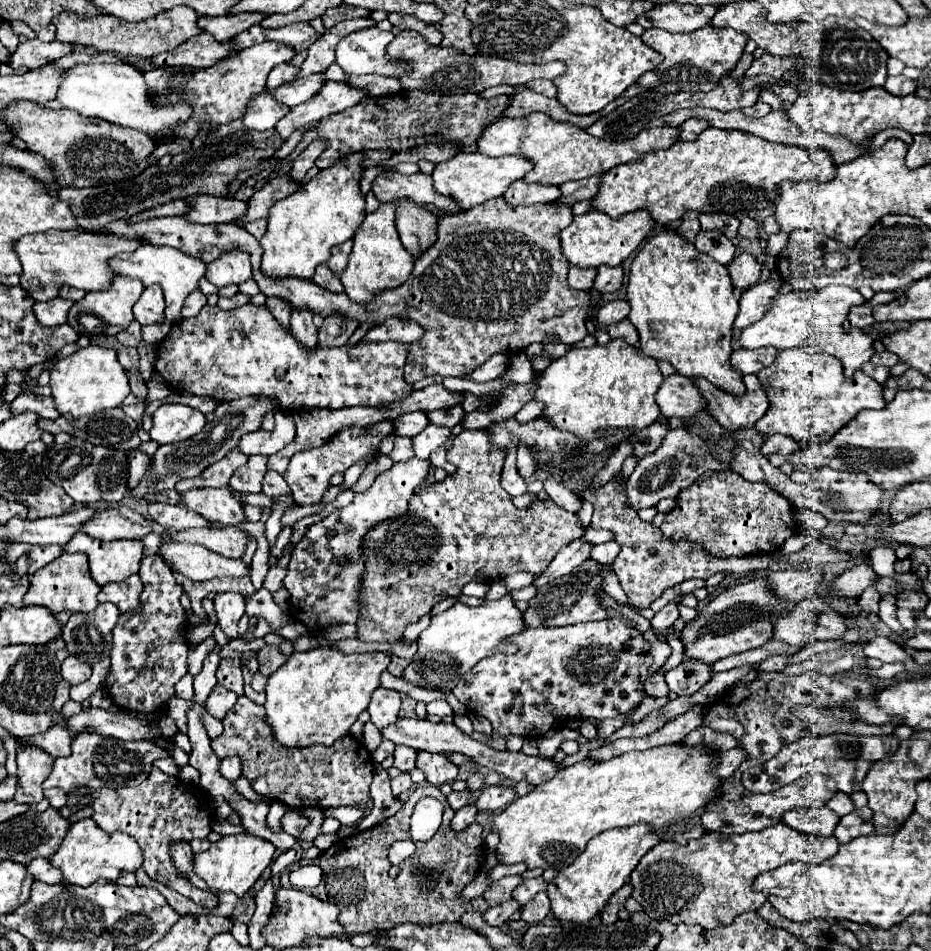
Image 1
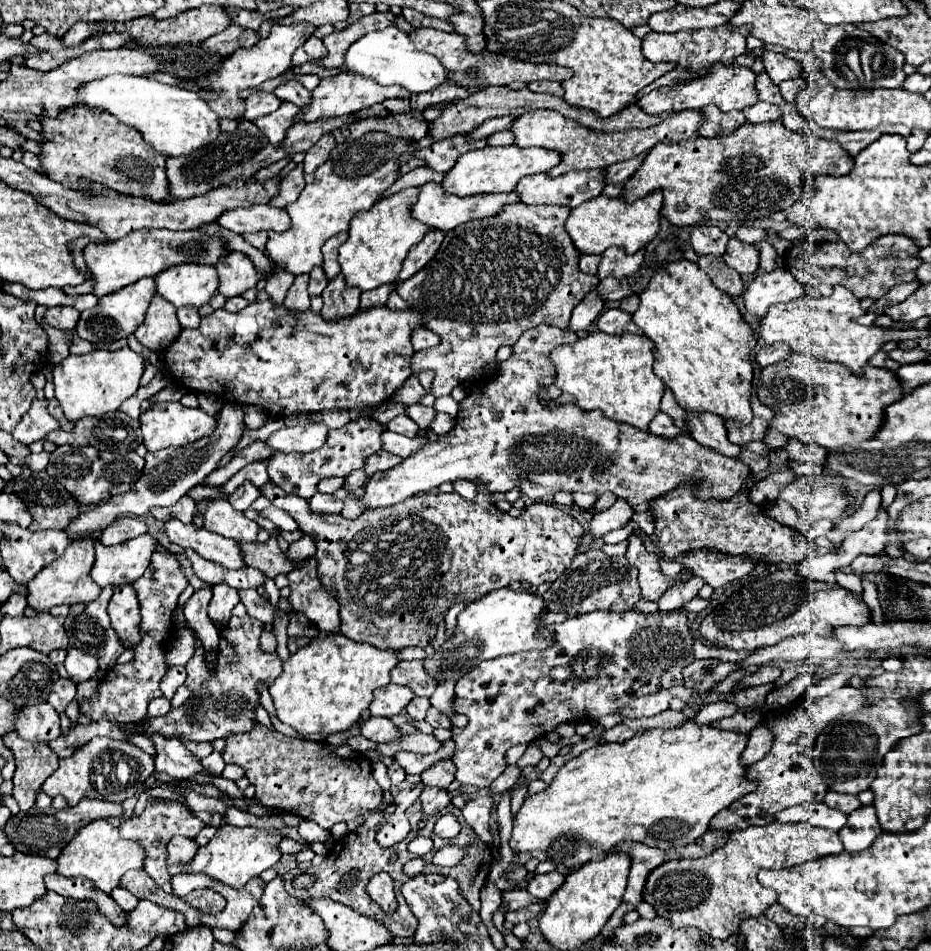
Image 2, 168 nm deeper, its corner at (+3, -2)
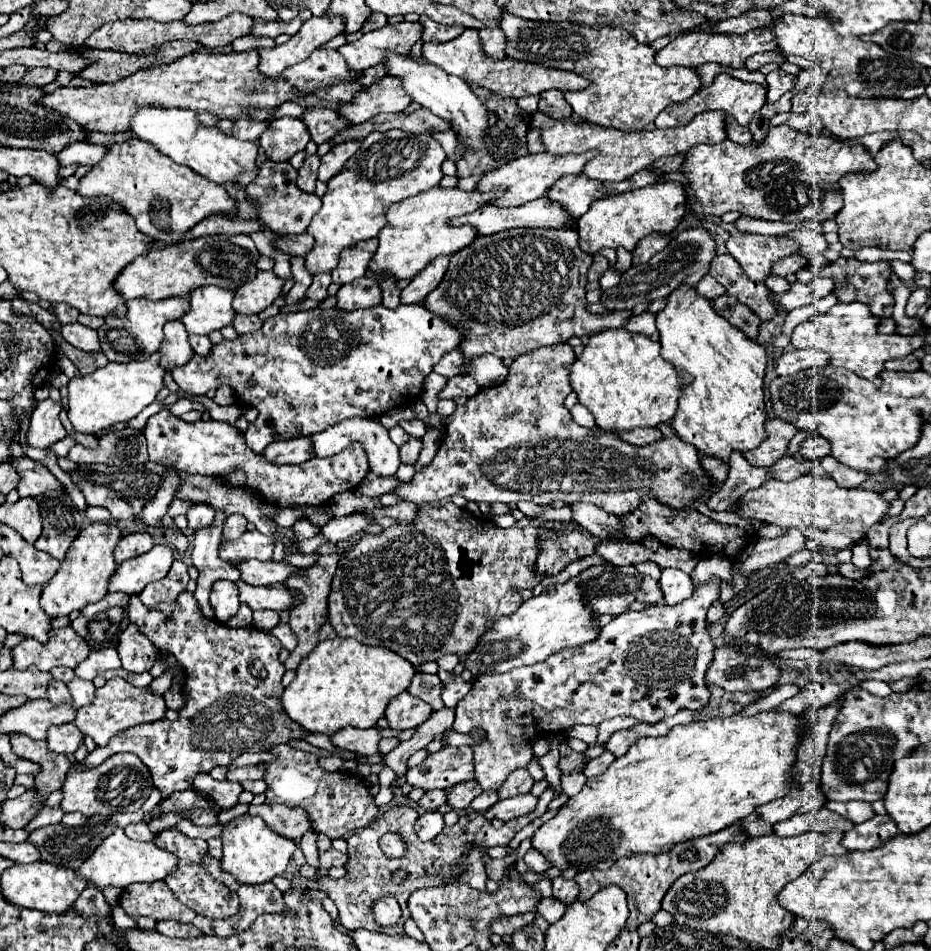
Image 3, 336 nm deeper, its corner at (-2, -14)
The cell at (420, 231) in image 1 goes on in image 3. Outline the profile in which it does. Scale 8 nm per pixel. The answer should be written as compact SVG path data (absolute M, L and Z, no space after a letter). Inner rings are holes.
M435 257L419 275L411 279L411 283L401 291L401 303L421 303L443 279L449 265L449 257Z

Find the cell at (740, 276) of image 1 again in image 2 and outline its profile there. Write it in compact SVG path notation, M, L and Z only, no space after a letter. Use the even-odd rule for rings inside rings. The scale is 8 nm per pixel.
M732 237L724 253L724 261L728 267L738 271L740 275L752 275L758 269L758 251L754 245L742 243Z

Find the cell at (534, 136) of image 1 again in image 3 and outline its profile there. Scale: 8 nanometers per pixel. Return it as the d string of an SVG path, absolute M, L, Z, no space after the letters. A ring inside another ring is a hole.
M707 111L707 113L697 113L691 123L679 127L679 129L651 129L651 131L639 131L639 133L623 133L619 129L607 129L601 125L591 125L587 121L575 123L575 119L551 119L543 113L533 115L533 123L541 127L541 137L547 147L547 153L553 155L565 155L565 153L585 153L591 149L599 149L599 155L585 165L583 173L589 179L597 181L623 181L629 179L631 175L643 171L649 167L655 159L667 157L667 155L677 155L677 153L687 153L691 147L699 143L715 145L727 139L725 131L725 111Z

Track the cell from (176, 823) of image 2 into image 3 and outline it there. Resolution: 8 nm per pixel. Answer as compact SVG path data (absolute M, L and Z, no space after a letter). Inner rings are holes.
M167 829L161 831L155 839L155 843L161 849L167 849L171 853L175 853L179 857L179 865L177 871L171 873L165 883L169 885L169 889L175 893L175 897L187 905L189 909L193 909L199 915L211 917L211 919L225 919L231 917L239 911L239 897L235 891L231 891L229 887L225 887L223 883L215 883L215 879L211 877L211 873L207 873L201 865L201 859L207 855L207 843L203 839L189 839L183 833L175 831L175 829Z

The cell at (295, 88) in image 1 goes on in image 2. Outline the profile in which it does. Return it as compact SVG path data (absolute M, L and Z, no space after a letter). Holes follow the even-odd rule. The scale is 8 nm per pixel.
M254 91L246 99L246 115L244 119L254 121L258 115L268 115L276 111L282 105L282 101L274 93L264 93L264 91Z

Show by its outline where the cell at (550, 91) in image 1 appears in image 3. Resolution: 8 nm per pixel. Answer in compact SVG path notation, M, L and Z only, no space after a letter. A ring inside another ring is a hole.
M549 89L549 91L541 93L539 111L553 117L553 119L565 119L565 117L569 119L569 117L573 117L573 109L563 99L563 91L559 91L559 89Z

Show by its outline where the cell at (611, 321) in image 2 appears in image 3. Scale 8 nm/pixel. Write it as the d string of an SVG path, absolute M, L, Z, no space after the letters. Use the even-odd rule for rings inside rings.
M649 311L639 313L639 315L633 315L629 319L629 323L627 323L625 329L631 331L631 333L643 333L643 335L647 335L653 341L659 339L657 327L655 327L655 313L649 313Z

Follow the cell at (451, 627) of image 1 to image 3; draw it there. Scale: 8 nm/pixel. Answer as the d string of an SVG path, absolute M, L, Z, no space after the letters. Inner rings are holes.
M601 565L589 567L577 577L559 585L555 593L545 591L539 597L531 597L529 601L523 601L513 615L499 617L493 623L493 629L489 629L479 641L479 645L473 649L473 653L477 653L475 677L489 675L489 673L505 673L523 665L535 665L539 661L545 661L551 653L559 649L577 647L581 643L599 637L599 627L593 625L599 615L595 615L591 607L583 603L581 587L589 583L593 577L597 579L603 571L605 569Z

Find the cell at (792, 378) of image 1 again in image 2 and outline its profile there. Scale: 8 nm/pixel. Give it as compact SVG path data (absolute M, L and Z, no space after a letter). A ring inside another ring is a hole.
M792 353L784 363L762 369L756 395L760 403L774 411L772 429L804 443L838 449L870 439L880 429L884 409L902 399L902 389L896 373L888 369L874 369L867 364L862 375L857 375L844 365Z

